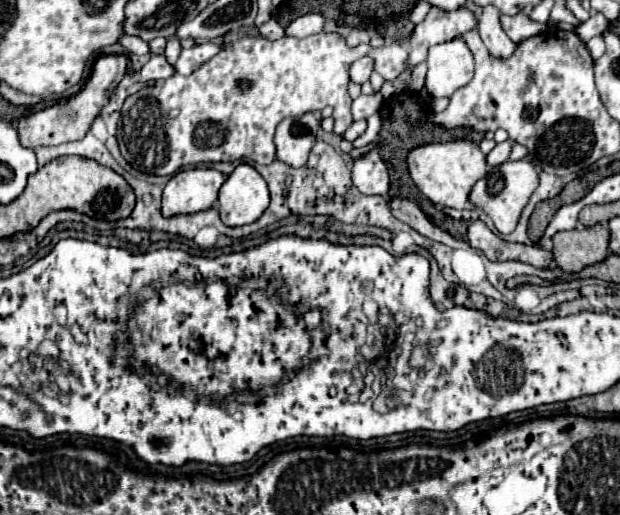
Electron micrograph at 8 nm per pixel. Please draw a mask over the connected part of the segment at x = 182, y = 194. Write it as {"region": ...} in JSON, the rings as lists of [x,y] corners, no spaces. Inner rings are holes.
{"region":[[[210,167],[186,169],[176,173],[162,193],[162,215],[172,217],[178,213],[198,213],[210,209],[226,177]]]}

